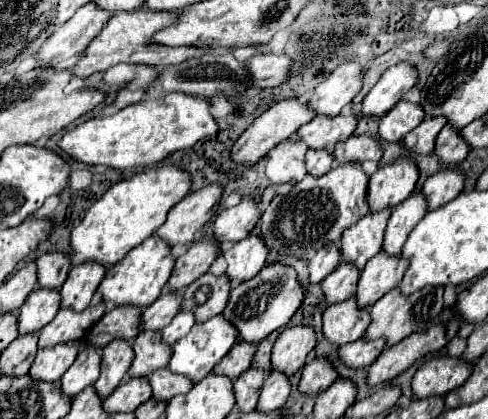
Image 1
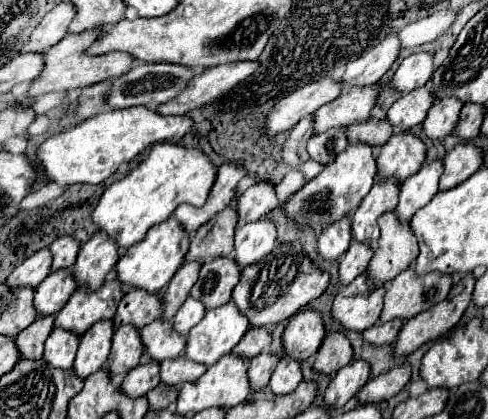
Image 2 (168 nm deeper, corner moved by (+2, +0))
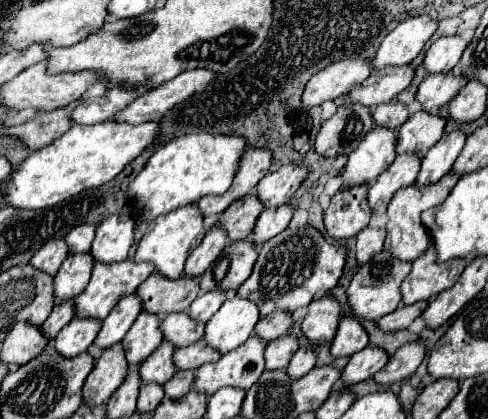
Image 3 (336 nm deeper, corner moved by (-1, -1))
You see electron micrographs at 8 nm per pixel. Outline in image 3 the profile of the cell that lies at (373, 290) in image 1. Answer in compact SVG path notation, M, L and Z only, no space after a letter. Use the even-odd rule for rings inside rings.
M448 172L442 180L438 180L436 184L430 184L430 186L424 186L424 188L416 188L416 184L408 186L408 188L400 188L390 204L388 204L388 210L386 210L386 216L388 216L388 222L386 222L386 244L384 248L394 256L394 258L400 258L400 260L406 260L406 262L412 262L416 260L430 244L430 236L428 236L428 230L424 228L422 220L420 220L420 214L428 208L434 208L436 204L444 202L448 192L456 186L456 182L460 180L460 176L452 176L452 172Z

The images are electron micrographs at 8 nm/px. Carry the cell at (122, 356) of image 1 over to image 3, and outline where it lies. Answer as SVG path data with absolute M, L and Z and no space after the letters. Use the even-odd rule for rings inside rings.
M142 312L122 340L128 362L130 364L144 362L160 346L162 338L164 336L160 332L160 318L156 314Z

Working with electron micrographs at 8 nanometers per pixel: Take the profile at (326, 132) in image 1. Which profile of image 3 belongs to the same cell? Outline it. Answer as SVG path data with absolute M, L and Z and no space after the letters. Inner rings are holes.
M410 64L388 66L388 68L382 68L380 72L372 72L362 84L350 90L350 102L360 102L370 108L382 102L390 102L410 86L414 72L416 70Z

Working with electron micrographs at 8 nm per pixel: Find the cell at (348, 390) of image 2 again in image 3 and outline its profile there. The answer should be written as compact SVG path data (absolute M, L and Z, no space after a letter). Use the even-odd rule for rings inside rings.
M366 346L358 354L350 356L346 368L342 370L342 380L346 386L358 384L358 382L374 376L374 372L382 370L386 366L386 362L388 362L388 352L384 348Z

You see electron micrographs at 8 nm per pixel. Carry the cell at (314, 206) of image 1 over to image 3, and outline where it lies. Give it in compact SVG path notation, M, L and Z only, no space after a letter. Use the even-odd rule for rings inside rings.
M374 126L360 146L350 154L346 170L342 174L342 188L374 182L396 158L396 130L386 126Z

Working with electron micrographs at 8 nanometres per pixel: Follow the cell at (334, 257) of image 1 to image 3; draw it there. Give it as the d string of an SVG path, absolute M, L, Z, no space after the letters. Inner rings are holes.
M360 184L356 188L344 188L344 190L338 190L338 194L332 196L330 200L330 206L328 210L324 210L324 224L326 224L326 230L332 238L348 238L348 236L356 236L370 220L372 216L372 208L368 206L368 188L370 184Z

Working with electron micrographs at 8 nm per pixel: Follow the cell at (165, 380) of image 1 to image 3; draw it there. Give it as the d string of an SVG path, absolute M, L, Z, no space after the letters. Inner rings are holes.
M198 340L196 344L190 344L188 348L178 348L174 352L174 364L178 370L198 370L206 362L220 360L220 352L212 352L204 340Z

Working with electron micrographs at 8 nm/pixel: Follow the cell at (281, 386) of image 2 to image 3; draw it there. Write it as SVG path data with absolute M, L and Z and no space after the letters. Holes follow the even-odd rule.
M304 344L292 358L292 362L288 364L288 376L290 378L300 378L306 372L310 372L316 366L316 352L312 344Z

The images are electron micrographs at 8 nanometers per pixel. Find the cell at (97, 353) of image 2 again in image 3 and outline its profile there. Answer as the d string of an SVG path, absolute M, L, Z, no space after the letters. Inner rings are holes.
M136 292L122 296L120 302L116 304L116 308L102 322L102 330L100 330L98 338L94 340L94 344L104 350L108 346L114 346L116 342L122 342L122 338L126 336L126 332L130 330L130 326L134 324L134 320L138 318L140 312L142 312L142 304L140 304L140 296L136 296Z

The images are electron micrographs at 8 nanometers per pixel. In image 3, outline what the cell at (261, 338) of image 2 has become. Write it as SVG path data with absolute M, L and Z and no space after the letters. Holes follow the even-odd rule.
M272 312L272 316L268 316L268 318L264 316L256 324L254 334L260 336L262 340L270 342L270 340L276 340L276 338L284 336L290 330L292 324L294 324L294 320L292 320L292 314L290 312Z

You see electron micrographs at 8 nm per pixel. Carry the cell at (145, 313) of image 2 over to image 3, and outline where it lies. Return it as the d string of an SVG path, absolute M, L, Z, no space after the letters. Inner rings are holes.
M152 272L136 290L144 302L144 312L160 314L160 318L172 312L184 312L200 294L200 280L168 280L158 272Z

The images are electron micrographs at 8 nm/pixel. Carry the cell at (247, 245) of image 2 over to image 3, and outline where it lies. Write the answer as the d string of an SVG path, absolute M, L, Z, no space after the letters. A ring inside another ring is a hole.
M288 202L288 204L280 206L280 208L266 208L258 218L250 240L254 244L258 244L258 246L268 242L270 238L274 238L276 234L280 234L282 230L288 228L294 212L296 212L296 206L292 202Z

